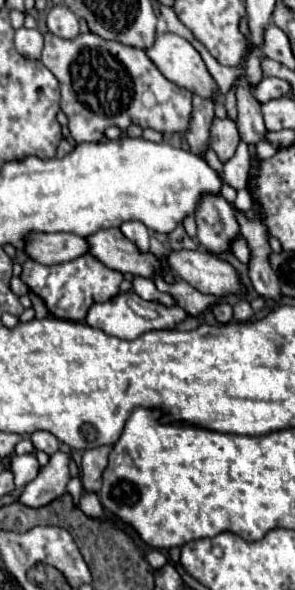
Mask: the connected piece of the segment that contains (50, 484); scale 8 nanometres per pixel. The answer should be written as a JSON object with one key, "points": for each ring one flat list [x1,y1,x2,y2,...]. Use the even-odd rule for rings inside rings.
{"points":[[56,452,50,456,48,466,44,466,30,484,26,484,18,502,30,508,42,508,66,492,68,480,68,454]]}

